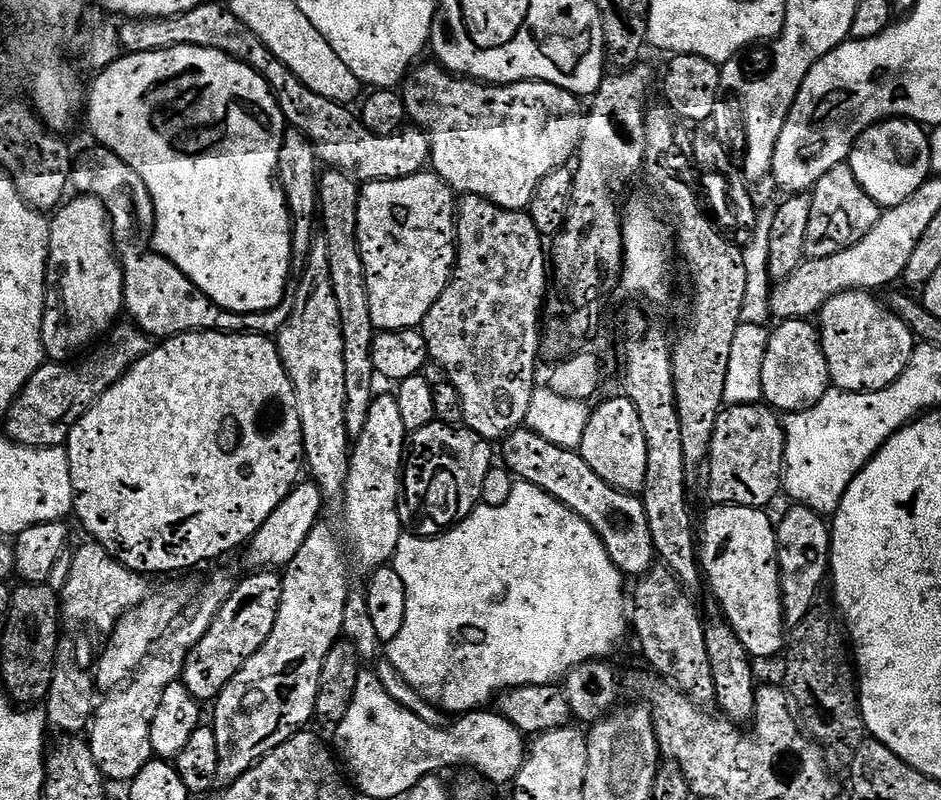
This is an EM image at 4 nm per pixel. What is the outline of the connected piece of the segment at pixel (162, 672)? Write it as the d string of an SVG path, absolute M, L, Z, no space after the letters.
M224 572L218 573L205 586L204 593L196 600L196 605L193 608L191 605L183 613L179 623L149 652L148 657L140 663L140 667L132 673L127 683L109 691L105 695L108 697L101 704L99 701L95 705L90 727L86 732L86 743L105 781L130 782L140 773L142 766L146 766L148 761L153 759L150 722L154 718L154 710L158 710L158 702L162 702L162 690L181 679L188 653L204 637L206 630L210 630L218 610L232 593L233 587L234 580Z

